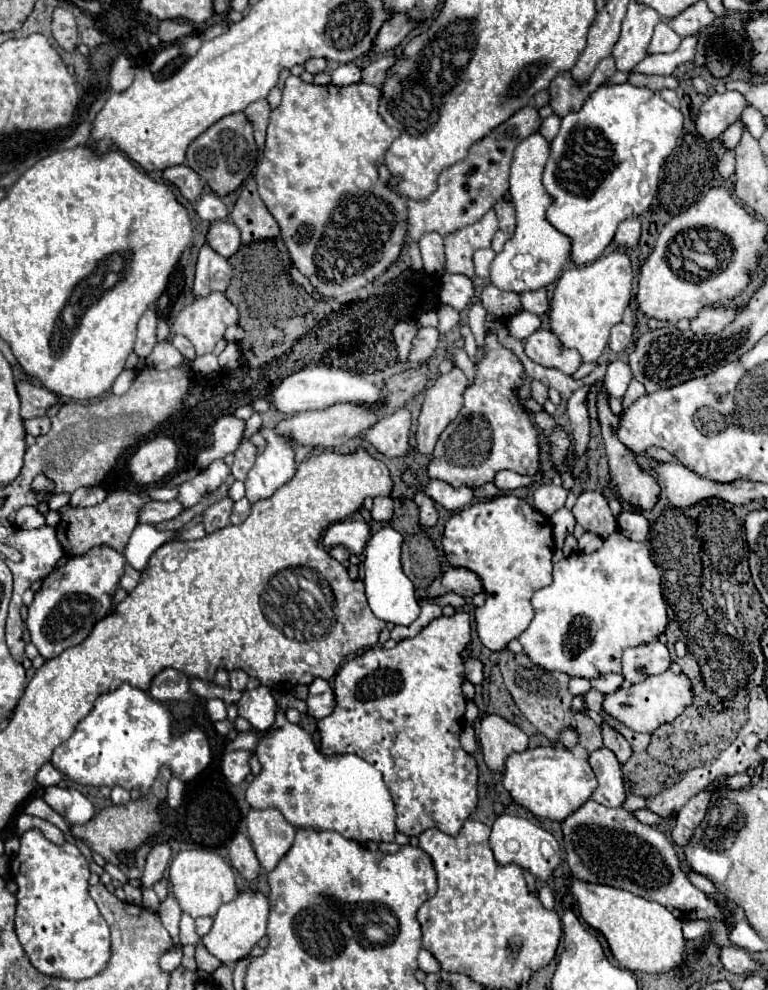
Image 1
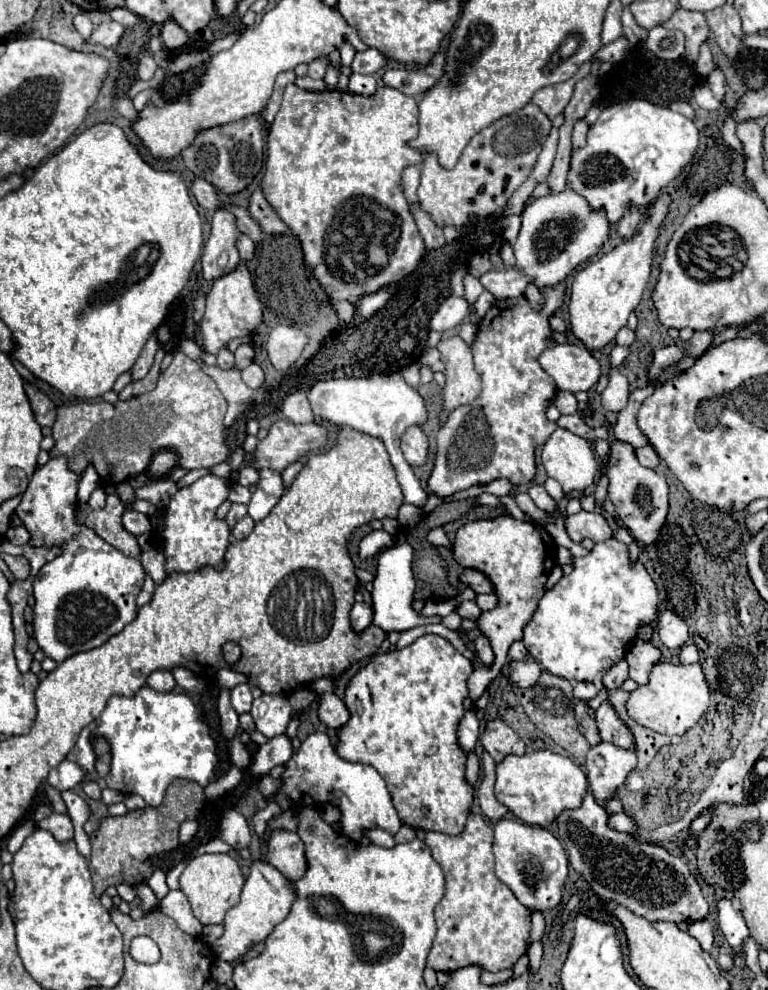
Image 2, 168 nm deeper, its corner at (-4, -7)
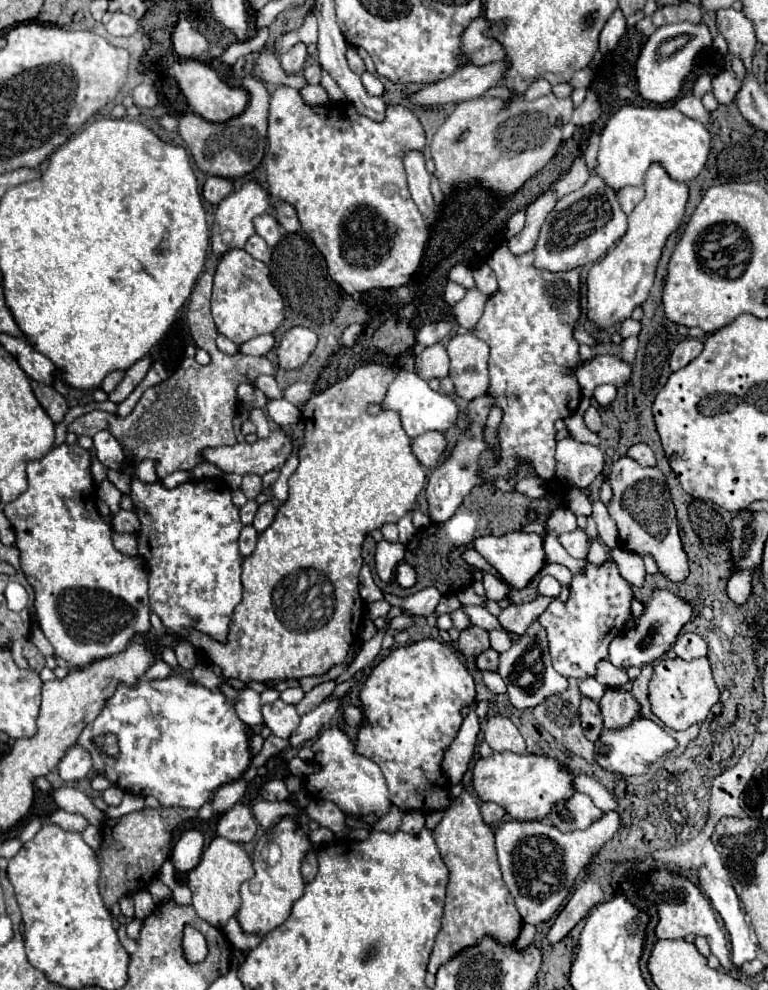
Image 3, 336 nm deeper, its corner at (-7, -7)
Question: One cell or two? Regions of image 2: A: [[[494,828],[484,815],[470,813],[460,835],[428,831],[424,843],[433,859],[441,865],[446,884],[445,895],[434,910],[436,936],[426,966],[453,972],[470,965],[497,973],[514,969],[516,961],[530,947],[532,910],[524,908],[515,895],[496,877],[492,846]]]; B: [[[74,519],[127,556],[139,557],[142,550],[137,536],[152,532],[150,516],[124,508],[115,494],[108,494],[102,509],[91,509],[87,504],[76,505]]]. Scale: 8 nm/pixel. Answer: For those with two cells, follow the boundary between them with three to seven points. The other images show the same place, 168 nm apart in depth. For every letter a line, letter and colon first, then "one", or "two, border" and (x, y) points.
A: one
B: two, border (126, 509), (121, 518), (122, 525), (136, 537)

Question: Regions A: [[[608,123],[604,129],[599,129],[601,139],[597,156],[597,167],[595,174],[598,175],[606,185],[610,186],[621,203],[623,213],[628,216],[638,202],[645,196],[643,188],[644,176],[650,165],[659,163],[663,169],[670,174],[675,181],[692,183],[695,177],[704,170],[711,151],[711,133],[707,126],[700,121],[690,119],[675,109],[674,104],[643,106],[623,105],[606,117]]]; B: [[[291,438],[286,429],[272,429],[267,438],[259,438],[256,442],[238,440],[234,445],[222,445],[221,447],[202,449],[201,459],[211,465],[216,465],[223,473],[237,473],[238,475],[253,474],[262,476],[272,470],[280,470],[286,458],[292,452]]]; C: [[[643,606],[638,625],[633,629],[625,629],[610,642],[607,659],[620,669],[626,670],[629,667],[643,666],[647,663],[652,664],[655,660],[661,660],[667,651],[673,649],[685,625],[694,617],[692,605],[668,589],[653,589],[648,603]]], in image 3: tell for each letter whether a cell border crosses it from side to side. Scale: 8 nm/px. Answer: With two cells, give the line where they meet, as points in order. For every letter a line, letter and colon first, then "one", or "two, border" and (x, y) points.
A: two, border (642, 186), (625, 185), (616, 191)
B: one
C: one

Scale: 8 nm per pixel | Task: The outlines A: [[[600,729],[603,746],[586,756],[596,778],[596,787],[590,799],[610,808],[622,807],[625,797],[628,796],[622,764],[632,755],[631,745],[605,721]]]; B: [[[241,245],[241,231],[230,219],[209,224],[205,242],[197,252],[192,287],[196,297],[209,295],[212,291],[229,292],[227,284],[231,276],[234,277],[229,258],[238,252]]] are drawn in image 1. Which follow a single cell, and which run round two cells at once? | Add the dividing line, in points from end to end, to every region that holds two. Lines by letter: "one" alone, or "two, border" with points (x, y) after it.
A: two, border (603, 745), (614, 753), (621, 765)
B: two, border (205, 242), (217, 251), (228, 259)

